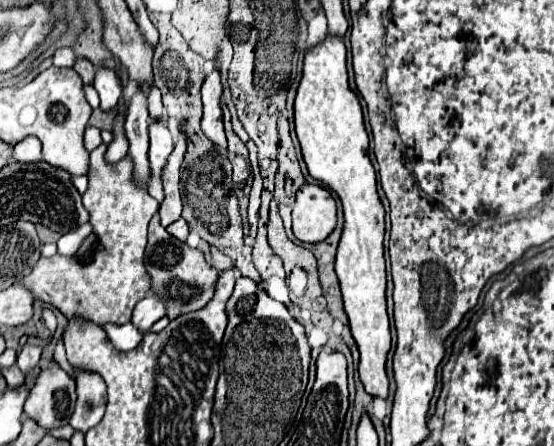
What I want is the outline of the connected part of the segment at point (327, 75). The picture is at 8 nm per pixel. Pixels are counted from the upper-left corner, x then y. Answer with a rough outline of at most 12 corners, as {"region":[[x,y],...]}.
{"region":[[347,49],[305,51],[309,175],[343,203],[335,271],[359,375],[387,399],[385,211]]}

